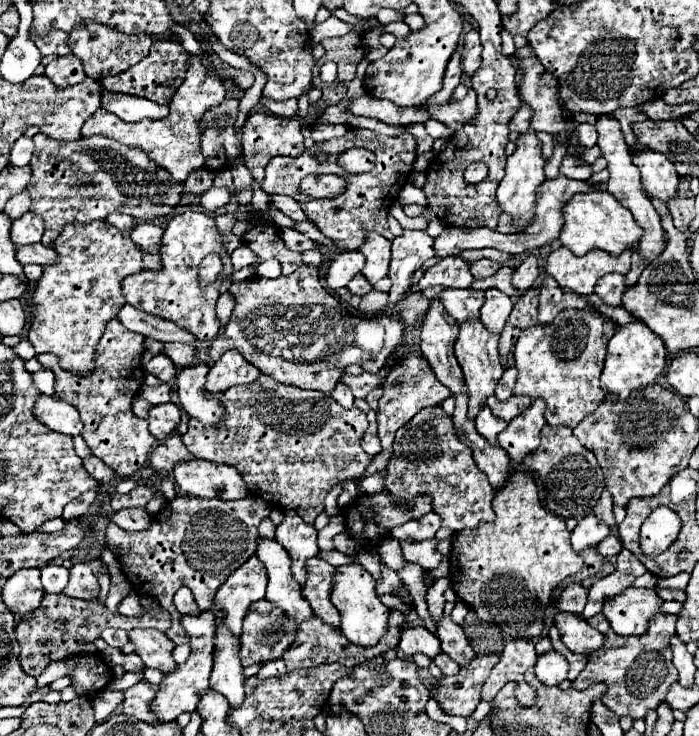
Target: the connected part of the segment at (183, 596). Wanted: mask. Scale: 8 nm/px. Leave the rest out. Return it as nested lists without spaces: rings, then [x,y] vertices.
[[[186,586],[176,592],[174,604],[176,604],[176,610],[178,610],[180,614],[190,614],[190,616],[200,614],[200,610],[198,610],[198,606],[196,606],[196,602],[194,602],[194,596],[192,596],[192,592],[190,592]]]

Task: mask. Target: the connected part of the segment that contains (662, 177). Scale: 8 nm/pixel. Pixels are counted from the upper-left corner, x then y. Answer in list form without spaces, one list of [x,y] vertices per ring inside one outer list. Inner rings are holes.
[[[644,148],[644,150],[636,150],[632,160],[642,174],[644,192],[656,196],[664,204],[674,198],[680,176],[678,176],[674,164],[664,154]]]

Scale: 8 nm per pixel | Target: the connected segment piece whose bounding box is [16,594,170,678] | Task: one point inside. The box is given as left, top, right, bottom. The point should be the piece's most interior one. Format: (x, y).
(61, 625)

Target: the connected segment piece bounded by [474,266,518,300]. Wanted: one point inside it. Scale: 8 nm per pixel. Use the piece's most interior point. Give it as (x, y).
(501, 280)

